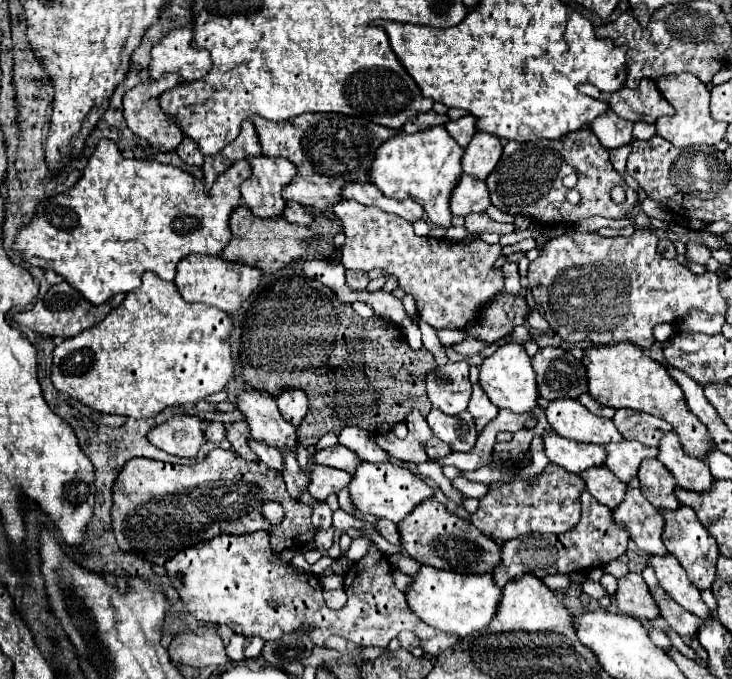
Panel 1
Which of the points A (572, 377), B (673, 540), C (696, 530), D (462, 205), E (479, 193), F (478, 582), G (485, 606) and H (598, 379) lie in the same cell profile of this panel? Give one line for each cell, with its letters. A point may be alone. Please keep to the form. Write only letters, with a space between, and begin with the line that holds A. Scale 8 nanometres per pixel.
A
B C
D E
F G
H

